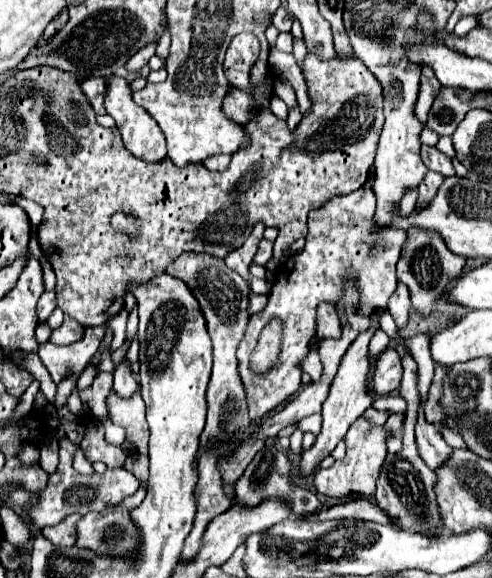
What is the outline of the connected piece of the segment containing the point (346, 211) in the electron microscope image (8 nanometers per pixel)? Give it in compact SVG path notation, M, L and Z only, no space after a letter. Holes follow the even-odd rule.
M363 186L351 194L336 196L325 202L322 208L309 212L308 236L304 250L300 254L290 256L282 264L268 296L268 306L262 312L250 316L244 342L240 342L240 376L248 394L250 418L254 422L258 422L264 414L274 410L280 402L290 398L300 388L300 362L308 356L310 342L316 336L316 308L320 302L336 304L340 292L346 292L346 284L354 280L354 286L360 292L358 314L370 316L376 306L388 306L388 300L398 284L396 262L400 258L402 244L406 242L406 232L394 228L374 228L375 209L376 198L373 190ZM272 318L282 322L282 344L278 364L266 370L264 374L256 374L250 368L250 356L258 344L260 332Z

